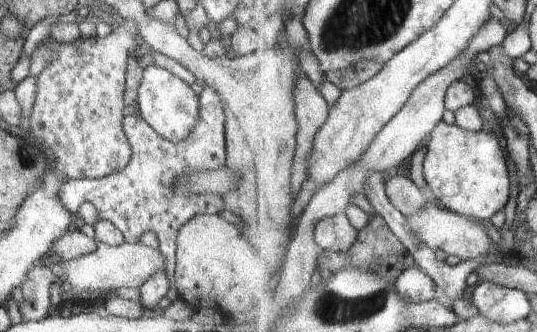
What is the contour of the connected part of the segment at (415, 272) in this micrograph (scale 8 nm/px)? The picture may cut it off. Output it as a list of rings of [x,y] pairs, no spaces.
[[[419,265],[406,269],[396,281],[397,289],[409,299],[409,302],[428,302],[436,300],[437,282],[426,274]]]

